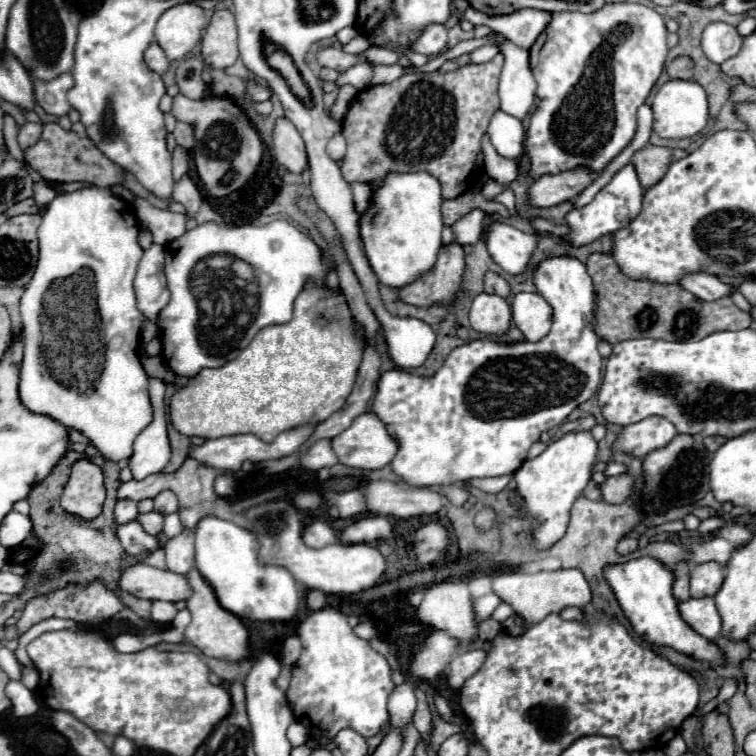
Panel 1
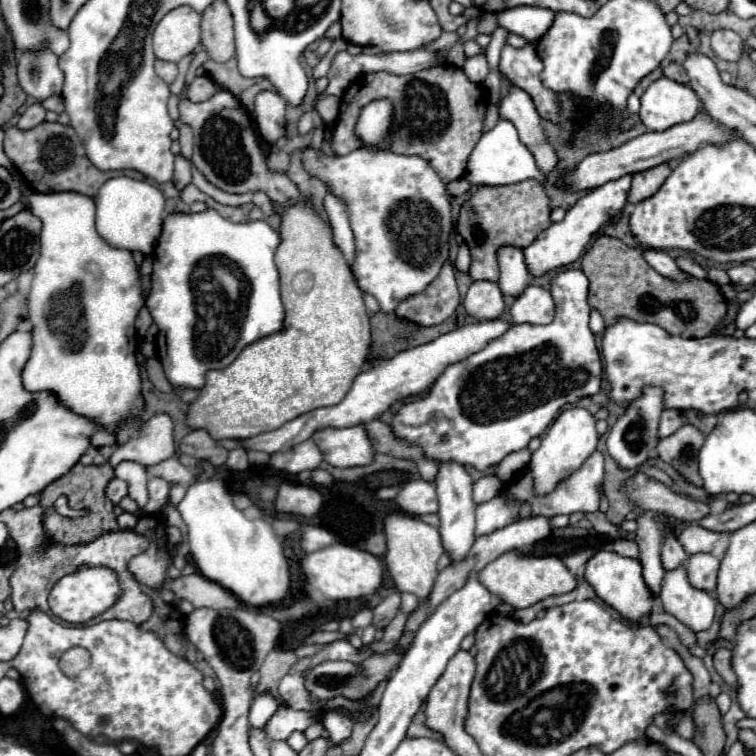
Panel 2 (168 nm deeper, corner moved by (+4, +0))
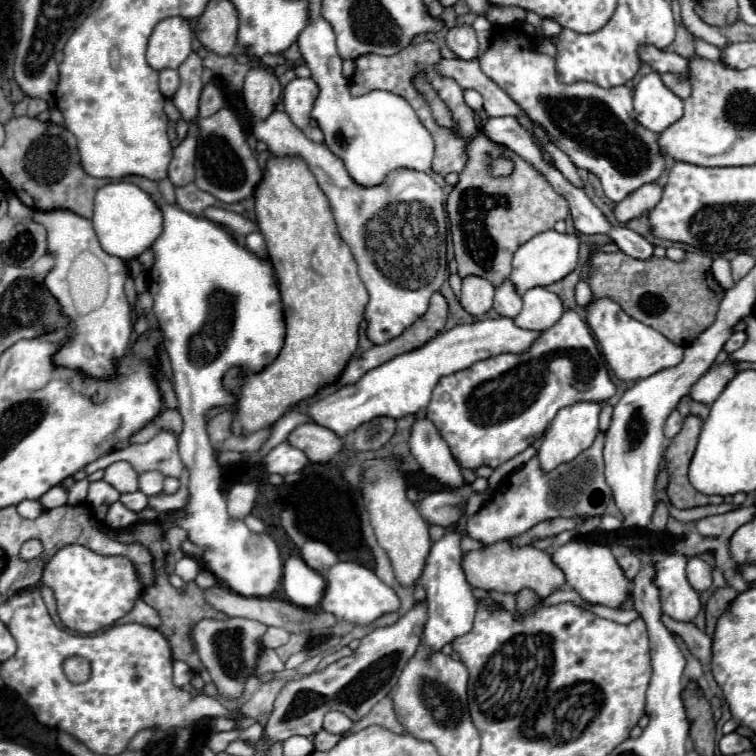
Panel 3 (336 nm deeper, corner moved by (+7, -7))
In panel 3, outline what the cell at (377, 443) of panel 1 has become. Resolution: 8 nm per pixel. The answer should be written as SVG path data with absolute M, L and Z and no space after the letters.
M316 423L298 425L290 433L288 441L290 445L296 445L296 449L304 451L312 463L328 463L344 449L344 439Z

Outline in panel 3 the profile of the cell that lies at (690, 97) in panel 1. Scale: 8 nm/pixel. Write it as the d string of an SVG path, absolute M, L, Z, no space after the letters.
M650 73L634 89L634 111L642 127L662 133L682 117L684 101L662 83L658 73Z

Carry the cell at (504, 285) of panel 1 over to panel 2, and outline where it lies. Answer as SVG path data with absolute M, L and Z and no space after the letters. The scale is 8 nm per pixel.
M523 180L507 186L477 186L469 192L469 198L461 204L457 218L457 232L469 246L471 280L499 280L499 264L497 252L503 246L523 248L529 246L539 232L543 232L551 220L551 204L549 196L541 182Z

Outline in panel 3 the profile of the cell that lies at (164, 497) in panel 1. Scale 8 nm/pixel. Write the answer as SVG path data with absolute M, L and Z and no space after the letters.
M142 473L140 475L140 491L144 495L162 493L162 483L164 483L164 477L160 477L160 473Z

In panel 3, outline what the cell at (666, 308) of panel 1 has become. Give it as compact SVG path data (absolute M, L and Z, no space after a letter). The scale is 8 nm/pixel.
M592 251L590 253L590 277L588 277L588 283L590 283L592 295L596 299L610 297L614 303L618 303L636 321L656 329L658 333L662 333L672 343L686 347L708 325L712 325L712 321L716 317L716 311L718 311L718 303L720 303L720 299L724 295L724 289L720 289L720 285L712 277L710 265L712 265L712 261L708 257L702 257L702 255L696 255L696 253L688 253L686 261L676 263L676 261L658 259L658 257L652 257L652 261L636 261L636 259L628 257L622 251L614 251L614 253Z

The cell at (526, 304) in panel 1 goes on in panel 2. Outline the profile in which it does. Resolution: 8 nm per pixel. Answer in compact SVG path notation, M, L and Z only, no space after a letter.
M527 286L511 306L513 324L549 324L555 316L551 292L541 286Z

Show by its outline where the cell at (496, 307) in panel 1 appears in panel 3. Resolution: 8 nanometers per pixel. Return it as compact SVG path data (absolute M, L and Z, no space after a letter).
M466 277L462 281L462 295L460 305L466 313L480 317L492 309L494 299L494 285L482 277Z

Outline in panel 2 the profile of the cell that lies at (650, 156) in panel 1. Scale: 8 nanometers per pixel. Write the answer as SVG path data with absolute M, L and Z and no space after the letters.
M659 164L655 168L649 168L645 172L637 172L633 174L633 182L631 182L631 190L629 190L629 204L637 204L643 202L647 198L651 198L651 194L655 194L659 190L659 186L667 180L667 176L671 174L667 164Z

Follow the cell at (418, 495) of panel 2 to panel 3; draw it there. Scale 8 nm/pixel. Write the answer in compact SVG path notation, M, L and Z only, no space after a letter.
M436 491L430 493L428 497L424 497L422 501L416 503L416 509L420 511L420 515L430 523L430 525L442 525L446 527L448 523L452 523L454 519L458 519L458 503L460 503L462 495L452 493L452 491Z

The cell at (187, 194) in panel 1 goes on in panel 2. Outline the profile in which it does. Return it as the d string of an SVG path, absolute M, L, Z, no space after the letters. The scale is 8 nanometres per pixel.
M177 154L175 156L175 176L173 176L173 184L177 186L177 190L183 190L189 182L191 182L191 162L187 158L183 158L181 154Z

